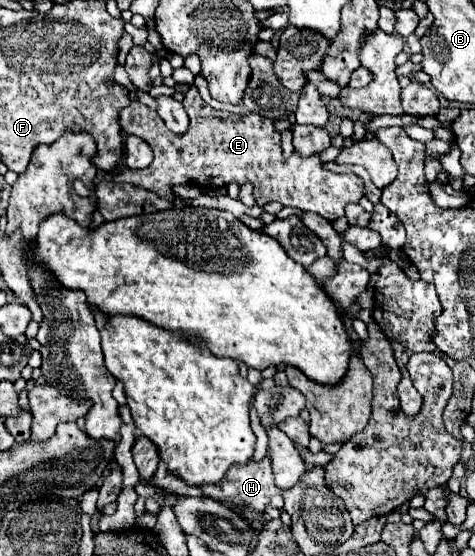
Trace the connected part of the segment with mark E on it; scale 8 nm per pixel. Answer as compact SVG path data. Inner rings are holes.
M193 84L183 96L183 108L189 114L191 124L189 130L179 136L167 130L165 122L155 114L155 110L147 108L139 100L131 100L131 104L121 112L119 124L123 132L143 138L151 146L155 158L151 166L143 170L117 170L111 176L115 182L143 186L145 190L151 190L165 200L175 200L173 186L179 184L197 184L203 190L219 190L231 182L245 184L249 180L253 184L253 194L259 206L277 200L283 206L315 212L329 222L343 216L343 208L349 202L359 202L363 198L363 180L353 172L337 174L327 170L319 154L301 158L301 154L293 150L291 158L285 160L281 152L281 136L273 120L261 114L235 116L231 112L215 110L199 96L199 90Z

